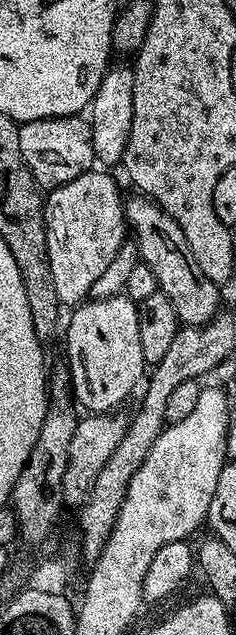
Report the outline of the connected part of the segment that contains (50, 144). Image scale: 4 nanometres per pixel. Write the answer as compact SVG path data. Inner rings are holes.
M86 116L50 117L24 121L19 125L19 138L21 155L25 155L25 163L33 179L41 187L69 183L77 179L77 175L88 172L96 164L91 123Z

